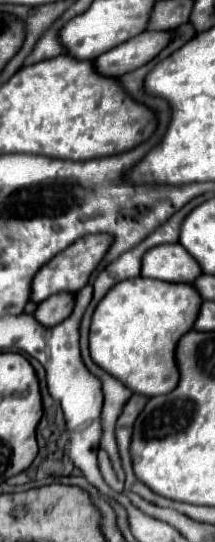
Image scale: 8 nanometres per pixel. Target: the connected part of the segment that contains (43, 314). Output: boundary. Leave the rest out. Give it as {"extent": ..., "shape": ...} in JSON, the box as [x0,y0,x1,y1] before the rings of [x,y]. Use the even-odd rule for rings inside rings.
{"extent":[35,293,75,327],"shape":[[[57,293],[39,303],[39,307],[35,311],[35,319],[45,327],[53,327],[71,315],[73,305],[75,305],[73,293]]]}

